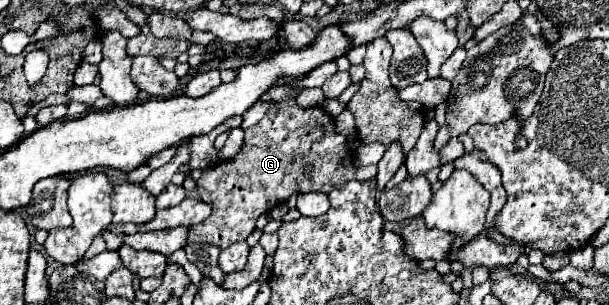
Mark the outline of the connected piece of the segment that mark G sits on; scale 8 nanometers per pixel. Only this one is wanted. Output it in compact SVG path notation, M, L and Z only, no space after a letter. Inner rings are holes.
M282 100L278 110L270 110L256 126L244 130L244 134L246 138L236 158L220 160L216 166L202 170L196 190L202 200L212 204L212 214L188 230L186 246L206 242L224 250L234 242L246 240L256 228L258 216L284 204L292 194L328 194L348 180L376 176L376 166L366 170L352 166L346 136L336 134L334 118L318 106L302 110L294 100Z

